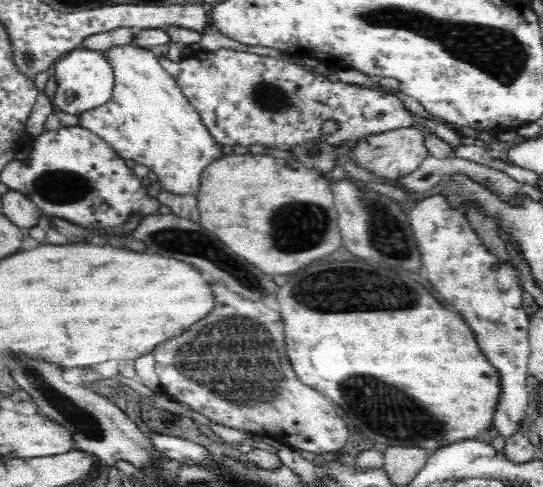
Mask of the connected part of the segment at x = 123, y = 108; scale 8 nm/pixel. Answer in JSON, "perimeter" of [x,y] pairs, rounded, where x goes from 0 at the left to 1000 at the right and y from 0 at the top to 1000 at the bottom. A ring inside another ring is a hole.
{"perimeter":[[[243,92],[210,94],[190,105],[210,146],[206,201],[182,222],[144,238],[144,257],[184,279],[203,294],[206,306],[227,326],[243,326],[250,337],[265,337],[285,353],[297,388],[324,400],[361,400],[368,386],[370,357],[387,337],[413,320],[407,298],[376,259],[361,224],[346,211],[324,164],[295,131],[284,101],[245,97]]]}

